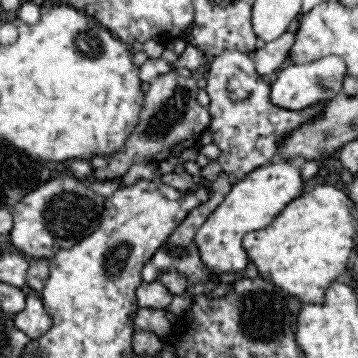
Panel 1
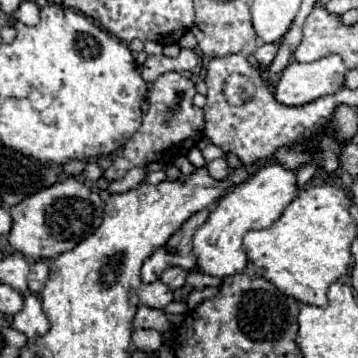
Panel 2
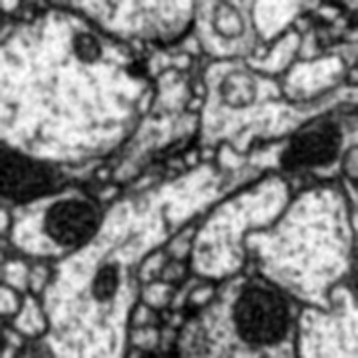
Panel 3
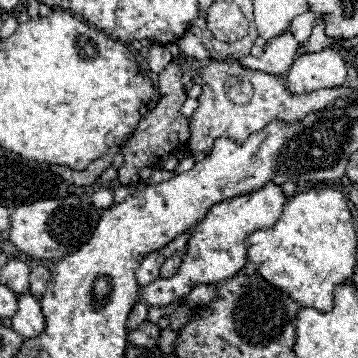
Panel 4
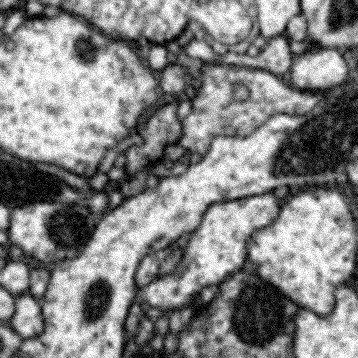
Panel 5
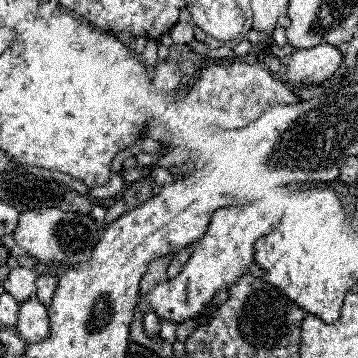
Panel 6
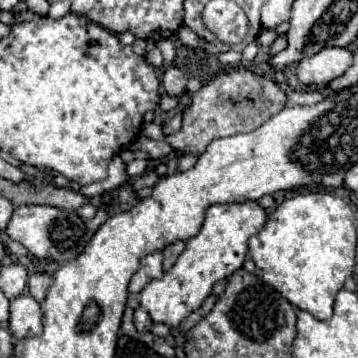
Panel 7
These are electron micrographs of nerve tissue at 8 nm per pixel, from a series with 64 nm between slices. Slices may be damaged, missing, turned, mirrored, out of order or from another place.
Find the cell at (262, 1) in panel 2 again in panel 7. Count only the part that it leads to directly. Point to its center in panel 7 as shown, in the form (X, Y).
(278, 10)

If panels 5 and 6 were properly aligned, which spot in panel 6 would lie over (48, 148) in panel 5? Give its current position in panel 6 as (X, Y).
(55, 153)

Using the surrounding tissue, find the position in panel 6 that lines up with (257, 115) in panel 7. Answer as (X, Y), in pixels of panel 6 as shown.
(250, 111)

